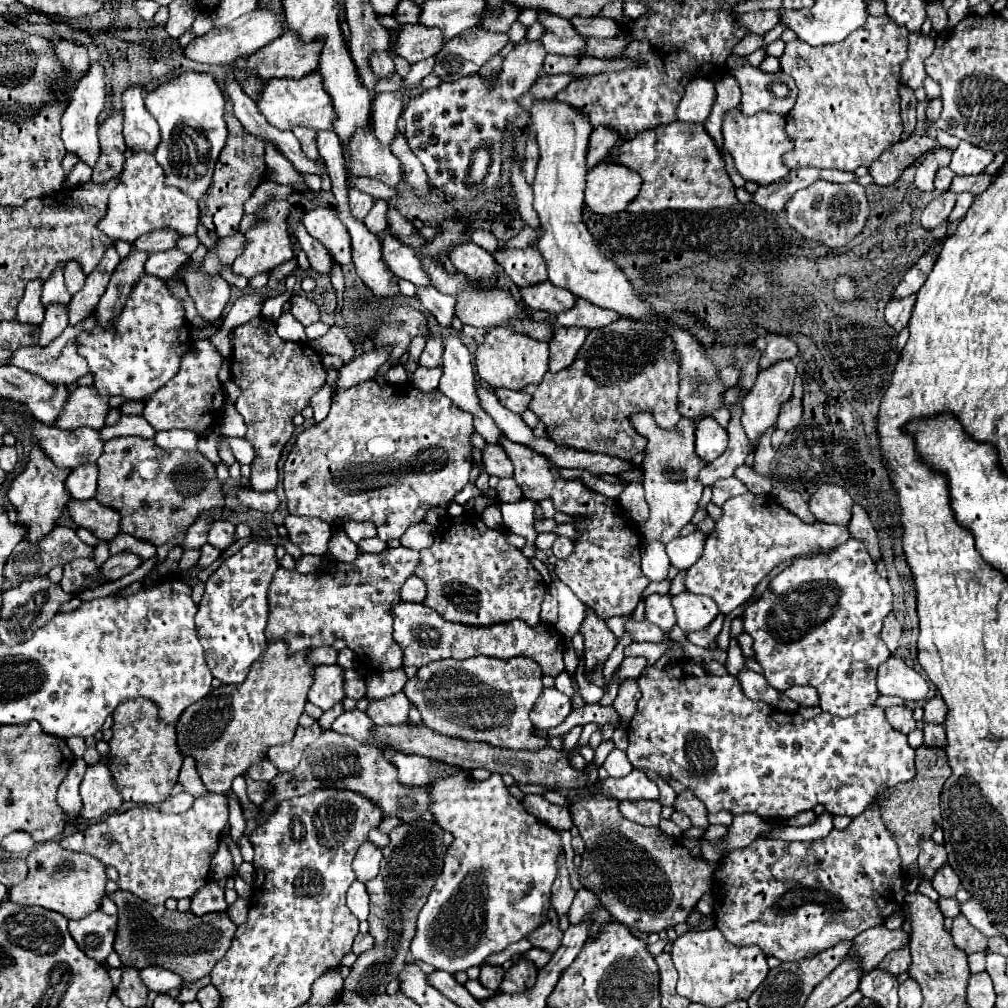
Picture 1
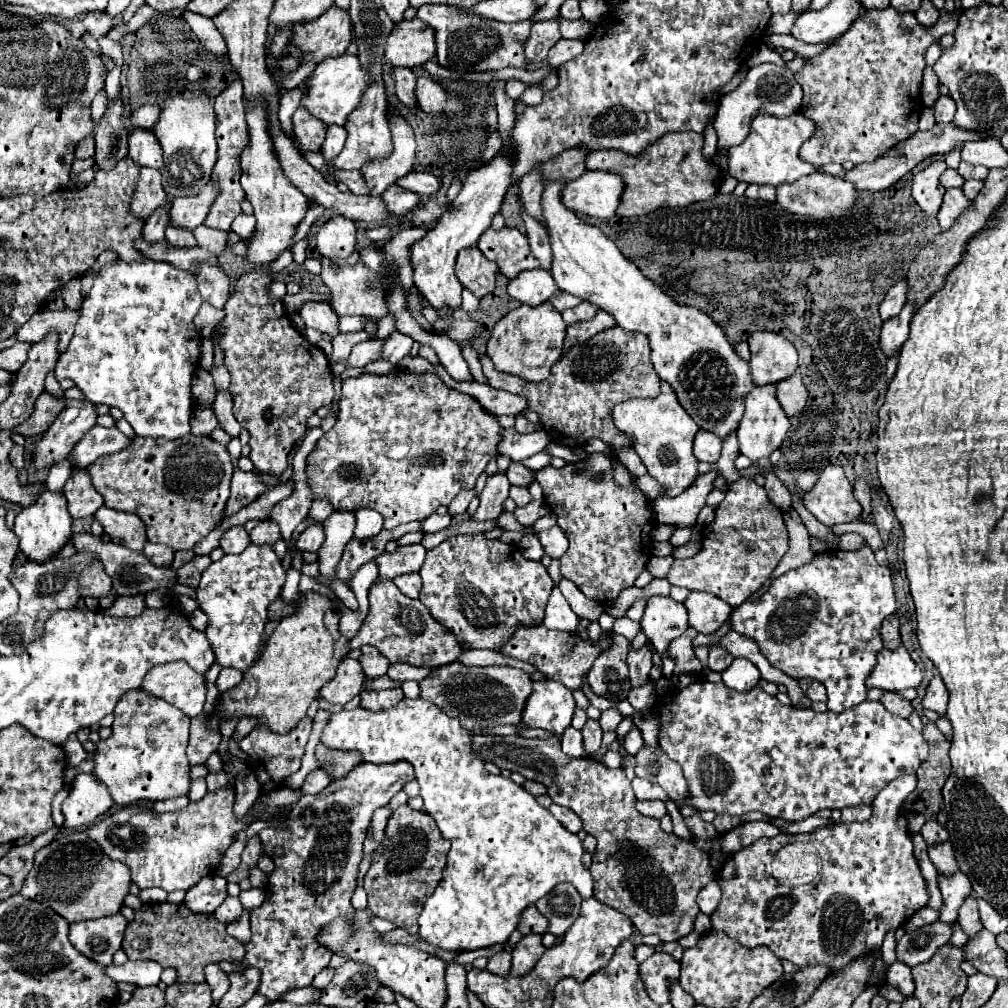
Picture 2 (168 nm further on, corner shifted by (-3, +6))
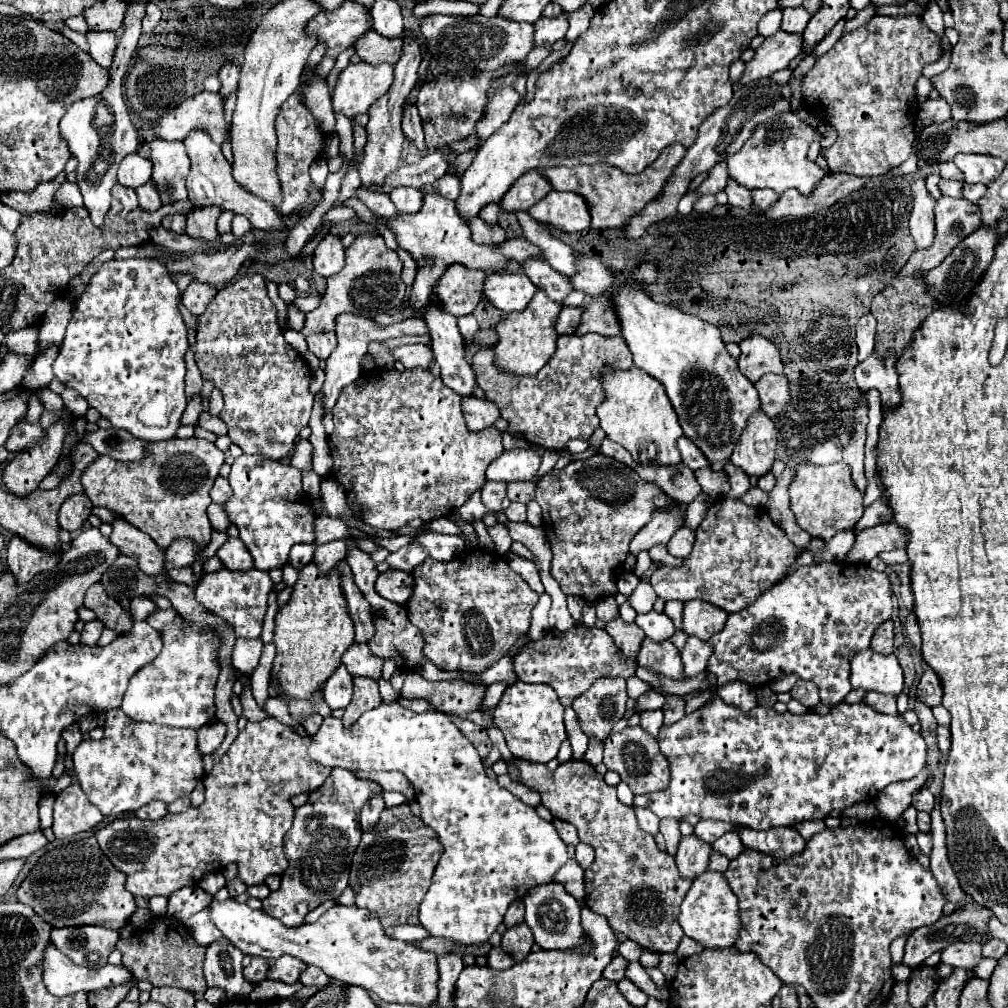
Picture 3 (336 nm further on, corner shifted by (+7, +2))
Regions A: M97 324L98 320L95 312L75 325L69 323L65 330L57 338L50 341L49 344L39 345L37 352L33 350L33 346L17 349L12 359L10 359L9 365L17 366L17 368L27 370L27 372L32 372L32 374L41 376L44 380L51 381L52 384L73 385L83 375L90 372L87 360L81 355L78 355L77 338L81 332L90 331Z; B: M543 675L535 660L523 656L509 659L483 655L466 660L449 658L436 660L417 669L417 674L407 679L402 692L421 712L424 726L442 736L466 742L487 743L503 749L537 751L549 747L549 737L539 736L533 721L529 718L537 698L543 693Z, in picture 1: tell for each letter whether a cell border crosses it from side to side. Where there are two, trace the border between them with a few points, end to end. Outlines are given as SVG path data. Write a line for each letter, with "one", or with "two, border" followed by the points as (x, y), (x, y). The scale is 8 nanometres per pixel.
A: one
B: one

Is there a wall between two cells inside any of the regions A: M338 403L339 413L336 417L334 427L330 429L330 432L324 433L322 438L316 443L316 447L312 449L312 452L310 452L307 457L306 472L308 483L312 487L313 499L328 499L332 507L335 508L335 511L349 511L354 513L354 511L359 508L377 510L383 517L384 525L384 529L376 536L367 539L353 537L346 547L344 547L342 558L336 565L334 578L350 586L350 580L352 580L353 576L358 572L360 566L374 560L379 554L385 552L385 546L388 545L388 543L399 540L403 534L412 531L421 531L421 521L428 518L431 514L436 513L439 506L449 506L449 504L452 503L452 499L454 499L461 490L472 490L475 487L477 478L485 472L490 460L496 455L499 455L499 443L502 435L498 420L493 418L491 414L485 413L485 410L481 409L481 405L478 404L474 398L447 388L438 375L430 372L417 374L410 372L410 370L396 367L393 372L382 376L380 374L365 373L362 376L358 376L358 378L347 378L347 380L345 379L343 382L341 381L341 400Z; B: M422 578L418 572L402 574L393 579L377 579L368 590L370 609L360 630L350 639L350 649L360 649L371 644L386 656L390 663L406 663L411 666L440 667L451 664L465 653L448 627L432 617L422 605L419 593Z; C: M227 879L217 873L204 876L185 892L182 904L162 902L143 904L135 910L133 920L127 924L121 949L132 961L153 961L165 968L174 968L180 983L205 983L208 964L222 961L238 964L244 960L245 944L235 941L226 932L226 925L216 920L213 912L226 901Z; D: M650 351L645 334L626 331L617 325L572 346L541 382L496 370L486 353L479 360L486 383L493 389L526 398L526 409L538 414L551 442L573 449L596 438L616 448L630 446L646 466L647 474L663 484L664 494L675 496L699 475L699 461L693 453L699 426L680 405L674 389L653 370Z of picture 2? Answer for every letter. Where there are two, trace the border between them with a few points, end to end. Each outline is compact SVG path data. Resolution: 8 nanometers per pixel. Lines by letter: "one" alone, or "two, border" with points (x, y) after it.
A: two, border (420, 521), (414, 520), (399, 524), (391, 529), (384, 529)
B: two, border (392, 579), (391, 581), (404, 594), (418, 599)
C: two, border (182, 903), (195, 913), (212, 914)
D: two, border (660, 380), (659, 391), (653, 397), (619, 401), (610, 410), (613, 423), (630, 445)

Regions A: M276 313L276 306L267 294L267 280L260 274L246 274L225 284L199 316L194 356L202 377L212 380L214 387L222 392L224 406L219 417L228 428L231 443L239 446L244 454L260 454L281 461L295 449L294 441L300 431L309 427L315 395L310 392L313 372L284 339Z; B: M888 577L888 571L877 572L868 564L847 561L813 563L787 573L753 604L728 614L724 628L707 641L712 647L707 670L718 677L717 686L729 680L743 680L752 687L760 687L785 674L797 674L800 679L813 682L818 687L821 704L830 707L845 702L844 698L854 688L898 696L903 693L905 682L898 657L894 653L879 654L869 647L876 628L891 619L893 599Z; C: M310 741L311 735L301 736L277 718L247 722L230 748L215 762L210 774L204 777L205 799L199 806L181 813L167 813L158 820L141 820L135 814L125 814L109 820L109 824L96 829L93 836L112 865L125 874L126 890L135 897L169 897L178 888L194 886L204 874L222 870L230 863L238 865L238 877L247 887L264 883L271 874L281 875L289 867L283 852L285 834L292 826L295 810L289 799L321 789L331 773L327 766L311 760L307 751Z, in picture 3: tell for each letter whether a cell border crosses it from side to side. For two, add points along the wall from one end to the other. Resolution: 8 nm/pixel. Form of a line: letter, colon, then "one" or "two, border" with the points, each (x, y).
A: one
B: two, border (868, 646), (849, 662), (849, 682), (853, 688)
C: one

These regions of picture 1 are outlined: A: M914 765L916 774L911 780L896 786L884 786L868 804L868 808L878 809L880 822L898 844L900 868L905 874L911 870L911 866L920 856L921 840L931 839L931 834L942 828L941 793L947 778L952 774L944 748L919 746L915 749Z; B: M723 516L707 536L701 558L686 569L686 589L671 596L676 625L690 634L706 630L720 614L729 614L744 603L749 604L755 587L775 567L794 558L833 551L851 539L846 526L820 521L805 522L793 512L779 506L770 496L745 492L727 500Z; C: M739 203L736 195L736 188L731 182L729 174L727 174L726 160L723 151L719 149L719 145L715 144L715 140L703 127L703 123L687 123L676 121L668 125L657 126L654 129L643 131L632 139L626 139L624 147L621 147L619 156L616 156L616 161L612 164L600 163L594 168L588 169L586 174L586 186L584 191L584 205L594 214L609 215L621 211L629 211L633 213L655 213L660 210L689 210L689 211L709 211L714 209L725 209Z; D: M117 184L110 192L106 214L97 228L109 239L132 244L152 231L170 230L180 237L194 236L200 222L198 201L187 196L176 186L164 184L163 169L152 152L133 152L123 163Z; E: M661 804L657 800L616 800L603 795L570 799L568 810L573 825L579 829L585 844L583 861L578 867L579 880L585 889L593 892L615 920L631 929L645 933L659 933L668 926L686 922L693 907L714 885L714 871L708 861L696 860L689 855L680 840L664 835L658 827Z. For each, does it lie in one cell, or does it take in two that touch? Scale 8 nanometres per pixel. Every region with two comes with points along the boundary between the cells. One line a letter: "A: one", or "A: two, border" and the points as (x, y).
A: one
B: two, border (685, 589), (707, 595), (714, 601), (720, 612)
C: two, border (614, 162), (623, 163), (630, 167), (642, 180), (638, 193), (626, 206), (626, 210)
D: one
E: two, border (620, 800), (617, 805), (618, 811), (627, 819), (646, 826), (657, 827)

